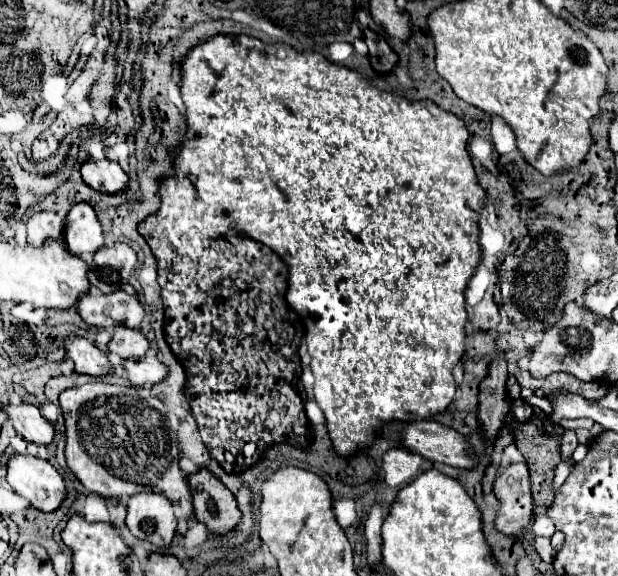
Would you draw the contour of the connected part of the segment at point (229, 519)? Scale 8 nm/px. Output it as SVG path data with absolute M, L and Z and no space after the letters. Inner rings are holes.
M206 468L188 476L194 516L208 526L214 534L232 530L240 520L240 510L232 492Z

